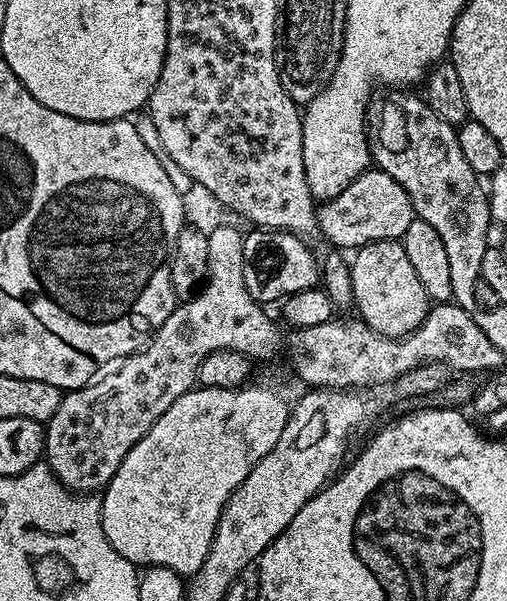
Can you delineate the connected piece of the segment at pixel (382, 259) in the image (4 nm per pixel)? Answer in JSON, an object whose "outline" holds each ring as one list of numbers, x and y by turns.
{"outline":[[402,241,374,242,360,246,349,262,354,309,373,332,386,338,403,338,412,334,425,320,429,299,420,277,406,256]]}

